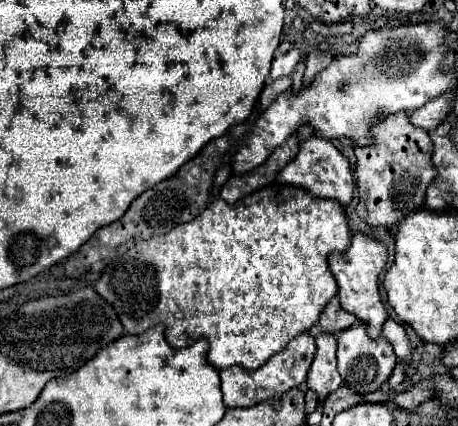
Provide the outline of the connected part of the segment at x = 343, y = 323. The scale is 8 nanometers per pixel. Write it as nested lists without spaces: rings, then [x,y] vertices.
[[[334,297],[330,301],[330,305],[324,307],[324,311],[320,313],[320,321],[310,329],[310,333],[314,337],[318,333],[334,333],[334,335],[338,335],[340,331],[344,331],[350,325],[354,325],[354,321],[358,321],[358,317],[348,313],[348,311],[344,311],[340,301],[338,301],[338,297]]]

